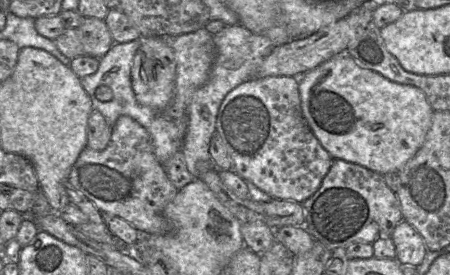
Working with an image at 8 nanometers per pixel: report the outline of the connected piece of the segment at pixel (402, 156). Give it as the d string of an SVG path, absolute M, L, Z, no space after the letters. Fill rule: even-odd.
M348 54L336 56L303 74L299 92L308 125L330 155L382 175L399 172L416 155L432 124L434 109L420 88L393 82L362 67Z

